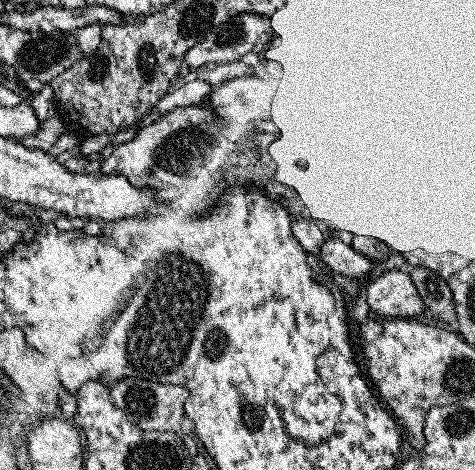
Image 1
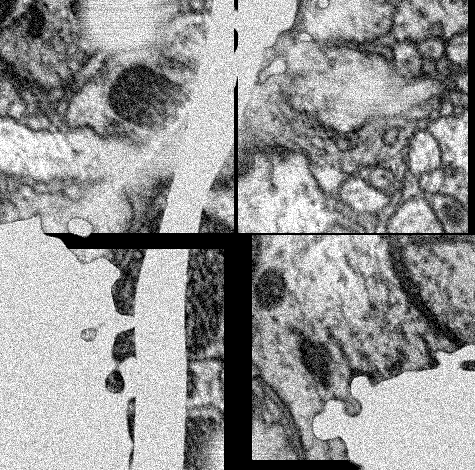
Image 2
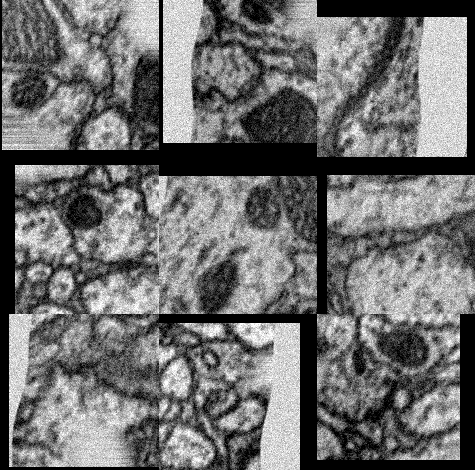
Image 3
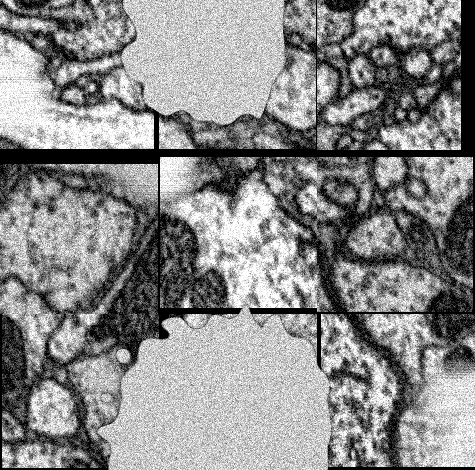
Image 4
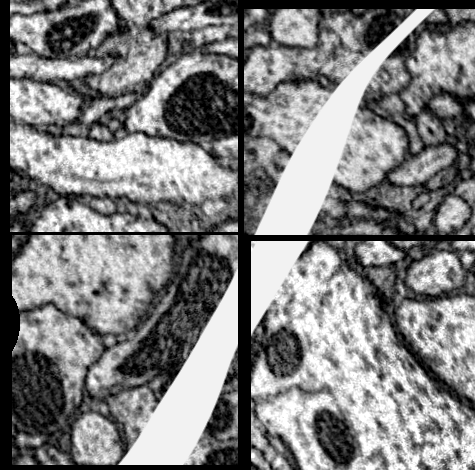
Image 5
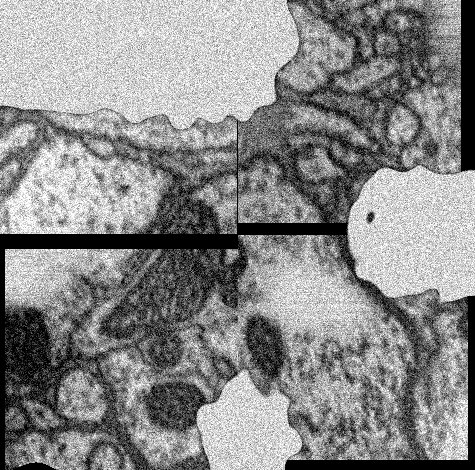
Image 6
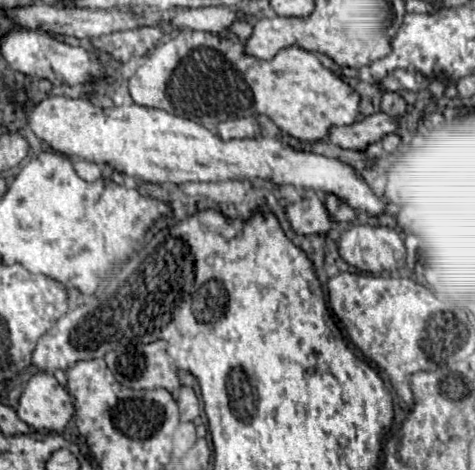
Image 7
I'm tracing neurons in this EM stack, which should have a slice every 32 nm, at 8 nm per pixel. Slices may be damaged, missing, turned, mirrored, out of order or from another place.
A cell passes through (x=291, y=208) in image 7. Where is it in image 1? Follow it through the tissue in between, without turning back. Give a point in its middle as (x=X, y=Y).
(x=342, y=258)

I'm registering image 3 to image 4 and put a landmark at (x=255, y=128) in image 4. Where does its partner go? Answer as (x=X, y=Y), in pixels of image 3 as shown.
(x=62, y=338)

